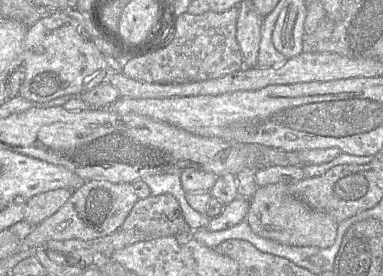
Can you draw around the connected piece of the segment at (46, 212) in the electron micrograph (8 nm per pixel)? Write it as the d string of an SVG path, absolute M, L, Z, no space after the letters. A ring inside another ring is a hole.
M60 188L37 194L26 200L26 211L23 220L32 227L37 226L61 208L71 197L73 191Z

